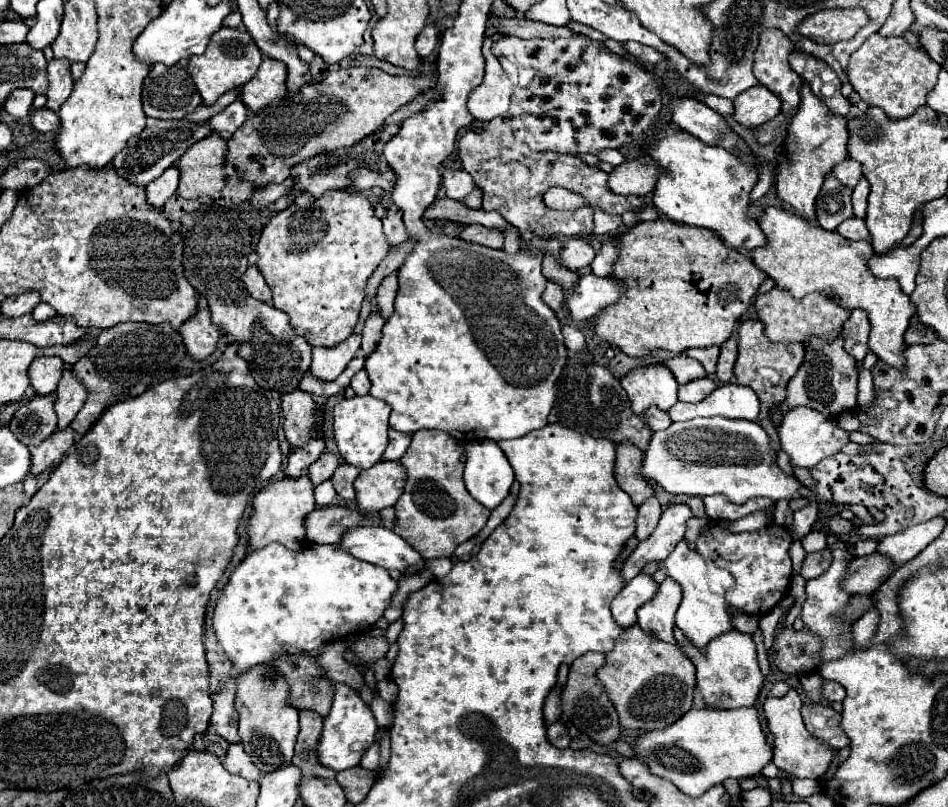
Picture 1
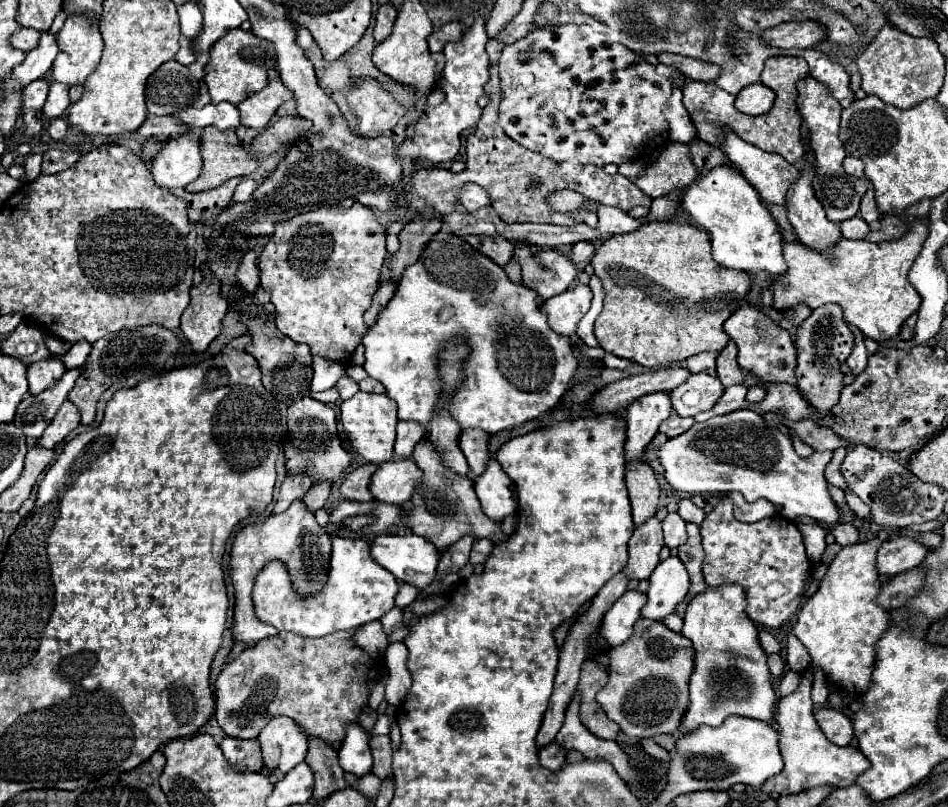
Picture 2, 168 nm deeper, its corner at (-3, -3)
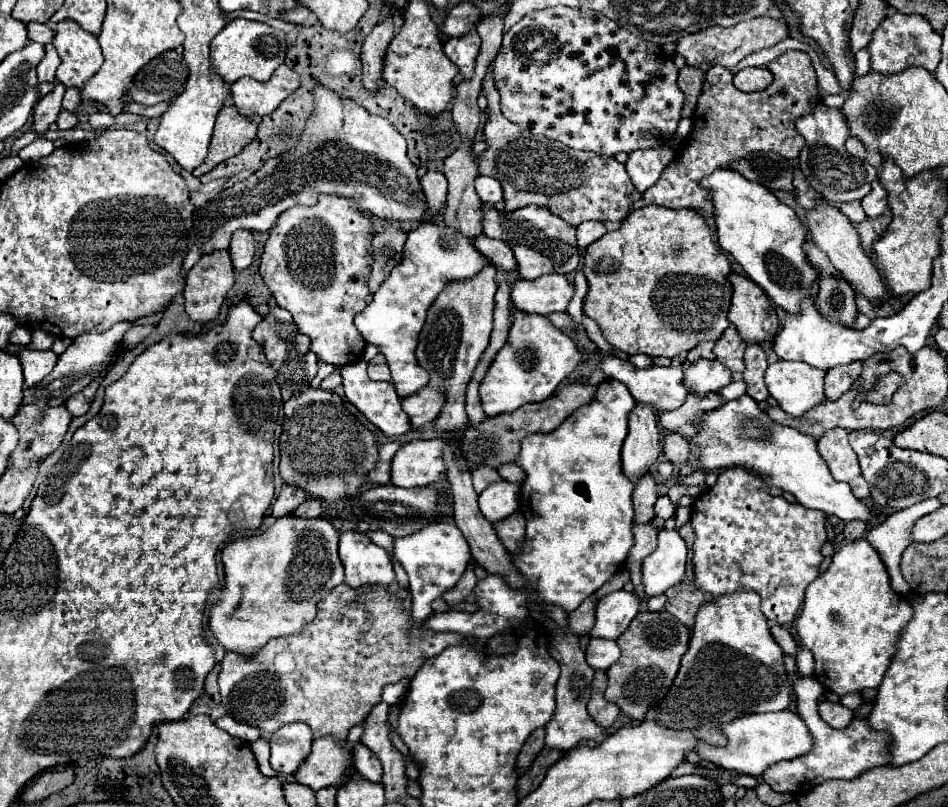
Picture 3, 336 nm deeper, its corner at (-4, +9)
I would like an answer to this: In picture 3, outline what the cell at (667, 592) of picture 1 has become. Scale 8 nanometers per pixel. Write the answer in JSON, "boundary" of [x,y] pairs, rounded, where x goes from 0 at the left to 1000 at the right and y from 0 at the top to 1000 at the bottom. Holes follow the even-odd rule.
{"boundary":[[[696,656],[692,680],[677,698],[677,720],[684,740],[700,735],[722,715],[724,673],[713,656]]]}

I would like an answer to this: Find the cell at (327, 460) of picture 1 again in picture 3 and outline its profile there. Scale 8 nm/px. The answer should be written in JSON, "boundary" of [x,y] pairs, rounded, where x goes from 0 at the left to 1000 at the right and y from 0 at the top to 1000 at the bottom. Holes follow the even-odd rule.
{"boundary":[[[323,618],[312,633],[310,638],[312,641],[319,641],[319,643],[329,643],[329,641],[338,641],[340,636],[340,623],[335,618]]]}

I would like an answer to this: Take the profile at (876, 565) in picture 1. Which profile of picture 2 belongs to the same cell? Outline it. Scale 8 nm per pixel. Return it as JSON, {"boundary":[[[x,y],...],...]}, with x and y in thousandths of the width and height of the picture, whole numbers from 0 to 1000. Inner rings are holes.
{"boundary":[[[946,665],[934,670],[925,683],[925,710],[931,715],[944,715],[969,700],[980,680],[965,668]]]}

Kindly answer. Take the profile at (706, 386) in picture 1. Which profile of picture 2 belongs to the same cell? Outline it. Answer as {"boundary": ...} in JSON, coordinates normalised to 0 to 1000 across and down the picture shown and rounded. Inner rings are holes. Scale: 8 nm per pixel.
{"boundary":[[[746,462],[729,465],[727,472],[723,472],[723,477],[716,477],[714,482],[708,485],[710,507],[718,517],[731,517],[739,509],[750,507],[761,492],[763,482],[765,480],[761,477],[761,472],[752,465]]]}

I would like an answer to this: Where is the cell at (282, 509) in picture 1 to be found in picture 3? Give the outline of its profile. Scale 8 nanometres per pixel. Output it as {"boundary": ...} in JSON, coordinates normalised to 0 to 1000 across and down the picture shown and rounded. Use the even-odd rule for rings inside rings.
{"boundary":[[[310,638],[295,641],[281,660],[241,673],[234,683],[234,695],[238,717],[234,735],[222,750],[219,777],[241,809],[247,807],[257,814],[268,814],[287,789],[314,784],[321,772],[333,765],[333,750],[363,717],[363,703],[357,690],[357,660],[344,643],[319,646]]]}

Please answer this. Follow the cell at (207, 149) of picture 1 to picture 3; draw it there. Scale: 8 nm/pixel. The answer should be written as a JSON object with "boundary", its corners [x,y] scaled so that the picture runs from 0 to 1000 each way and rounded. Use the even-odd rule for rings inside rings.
{"boundary":[[[234,133],[228,147],[224,177],[219,182],[219,195],[211,207],[203,212],[205,219],[211,219],[226,209],[230,202],[238,200],[241,195],[251,192],[270,167],[270,152],[262,150],[251,140],[251,135],[245,133]]]}

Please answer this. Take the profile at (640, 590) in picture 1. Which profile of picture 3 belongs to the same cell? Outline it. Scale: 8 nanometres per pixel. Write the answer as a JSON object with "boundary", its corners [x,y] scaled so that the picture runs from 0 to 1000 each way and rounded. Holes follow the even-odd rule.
{"boundary":[[[658,730],[641,735],[629,747],[629,770],[622,779],[622,789],[652,792],[673,757],[675,745],[673,740],[669,740],[669,735],[662,735]]]}

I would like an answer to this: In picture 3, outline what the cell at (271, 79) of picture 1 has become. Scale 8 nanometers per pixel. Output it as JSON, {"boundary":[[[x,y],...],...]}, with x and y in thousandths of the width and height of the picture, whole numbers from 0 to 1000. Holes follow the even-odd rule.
{"boundary":[[[295,81],[281,103],[255,95],[245,103],[245,123],[257,145],[285,143],[316,108],[316,95],[304,81]]]}

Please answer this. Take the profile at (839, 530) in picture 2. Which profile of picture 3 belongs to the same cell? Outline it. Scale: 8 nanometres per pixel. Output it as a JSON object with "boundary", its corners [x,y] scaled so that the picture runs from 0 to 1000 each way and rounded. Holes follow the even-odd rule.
{"boundary":[[[897,646],[897,648],[892,648],[892,656],[890,656],[890,665],[895,668],[895,670],[903,670],[903,668],[909,668],[911,663],[914,663],[914,651],[909,648],[909,646]]]}

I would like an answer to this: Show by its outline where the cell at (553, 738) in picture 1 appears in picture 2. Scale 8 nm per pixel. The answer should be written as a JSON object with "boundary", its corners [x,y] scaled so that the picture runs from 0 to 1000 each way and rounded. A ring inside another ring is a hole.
{"boundary":[[[581,918],[579,923],[569,928],[569,943],[575,953],[590,955],[596,948],[596,928],[590,921]]]}

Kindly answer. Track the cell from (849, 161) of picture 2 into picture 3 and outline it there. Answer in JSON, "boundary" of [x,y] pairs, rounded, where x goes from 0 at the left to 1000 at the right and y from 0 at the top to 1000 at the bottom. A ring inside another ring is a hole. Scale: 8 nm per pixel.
{"boundary":[[[895,170],[895,172],[892,172],[892,187],[895,187],[897,192],[901,192],[901,195],[907,195],[907,197],[914,197],[914,192],[916,192],[914,182],[911,182],[903,170]]]}

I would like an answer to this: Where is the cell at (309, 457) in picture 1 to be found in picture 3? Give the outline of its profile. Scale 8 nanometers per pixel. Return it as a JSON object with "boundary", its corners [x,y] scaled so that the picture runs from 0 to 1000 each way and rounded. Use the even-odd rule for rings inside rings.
{"boundary":[[[297,601],[297,608],[287,626],[287,638],[293,643],[293,641],[300,641],[304,636],[310,636],[319,626],[319,621],[323,621],[323,611],[319,611],[316,606]]]}

